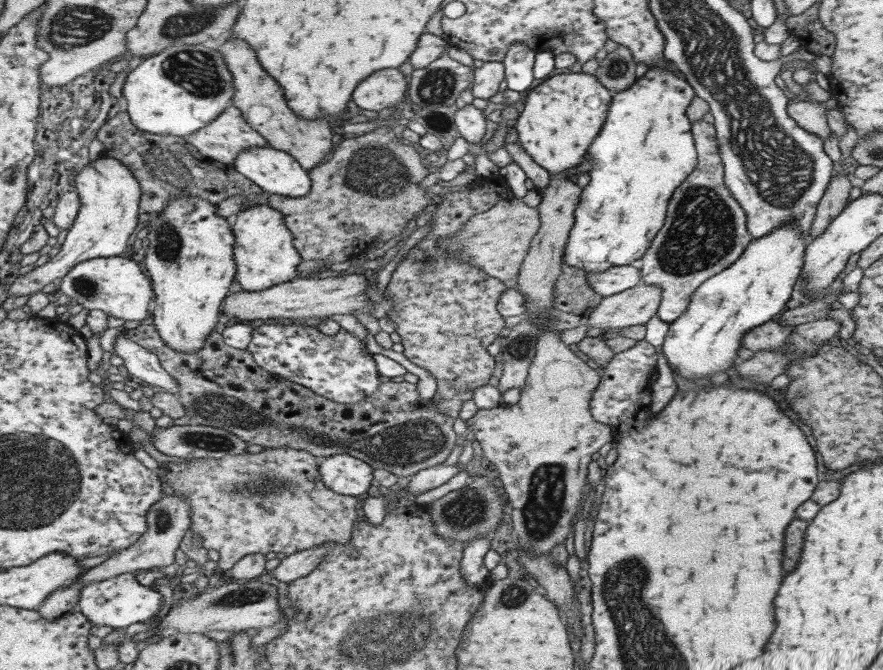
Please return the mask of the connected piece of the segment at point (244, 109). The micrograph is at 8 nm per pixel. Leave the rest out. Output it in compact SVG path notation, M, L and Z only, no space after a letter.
M224 37L220 40L217 51L223 55L225 65L233 77L231 104L239 109L249 127L265 139L269 147L287 152L303 170L311 173L311 168L321 164L327 152L331 152L331 123L328 118L319 118L313 122L297 118L295 112L287 108L282 88L261 70L253 50L243 40Z

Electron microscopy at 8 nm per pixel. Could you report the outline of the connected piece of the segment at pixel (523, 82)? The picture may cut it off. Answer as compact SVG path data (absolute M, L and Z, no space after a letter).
M513 42L503 56L504 78L509 90L520 94L528 92L535 80L533 78L533 60L535 53L529 50L523 42Z

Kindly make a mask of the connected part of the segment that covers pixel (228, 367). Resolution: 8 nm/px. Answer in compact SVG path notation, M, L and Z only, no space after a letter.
M152 324L137 325L125 330L124 335L129 341L155 354L161 368L177 382L177 398L191 424L226 430L247 444L302 450L318 458L333 454L349 455L365 461L372 470L387 471L401 480L408 480L410 475L419 470L439 465L455 445L456 434L451 427L454 418L443 415L432 405L431 400L421 400L415 384L409 382L382 382L375 392L357 404L337 404L323 395L314 394L299 383L265 372L263 368L257 367L249 352L226 346L215 331L206 338L204 348L191 355L178 354L165 347Z

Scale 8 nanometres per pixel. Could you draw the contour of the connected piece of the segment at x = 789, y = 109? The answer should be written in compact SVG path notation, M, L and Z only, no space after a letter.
M829 97L825 102L818 103L807 99L795 99L786 106L786 113L810 134L815 134L822 141L828 136L834 136L828 130L827 110L837 108L835 98Z

